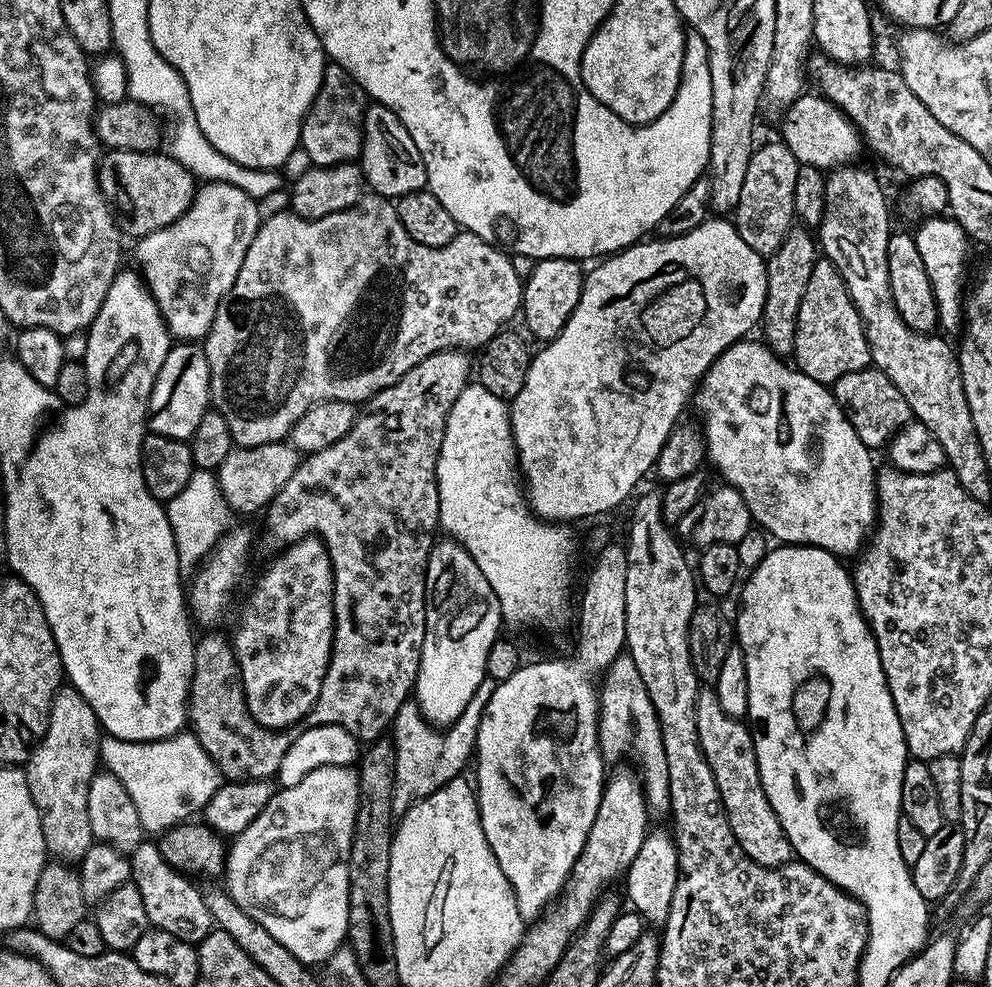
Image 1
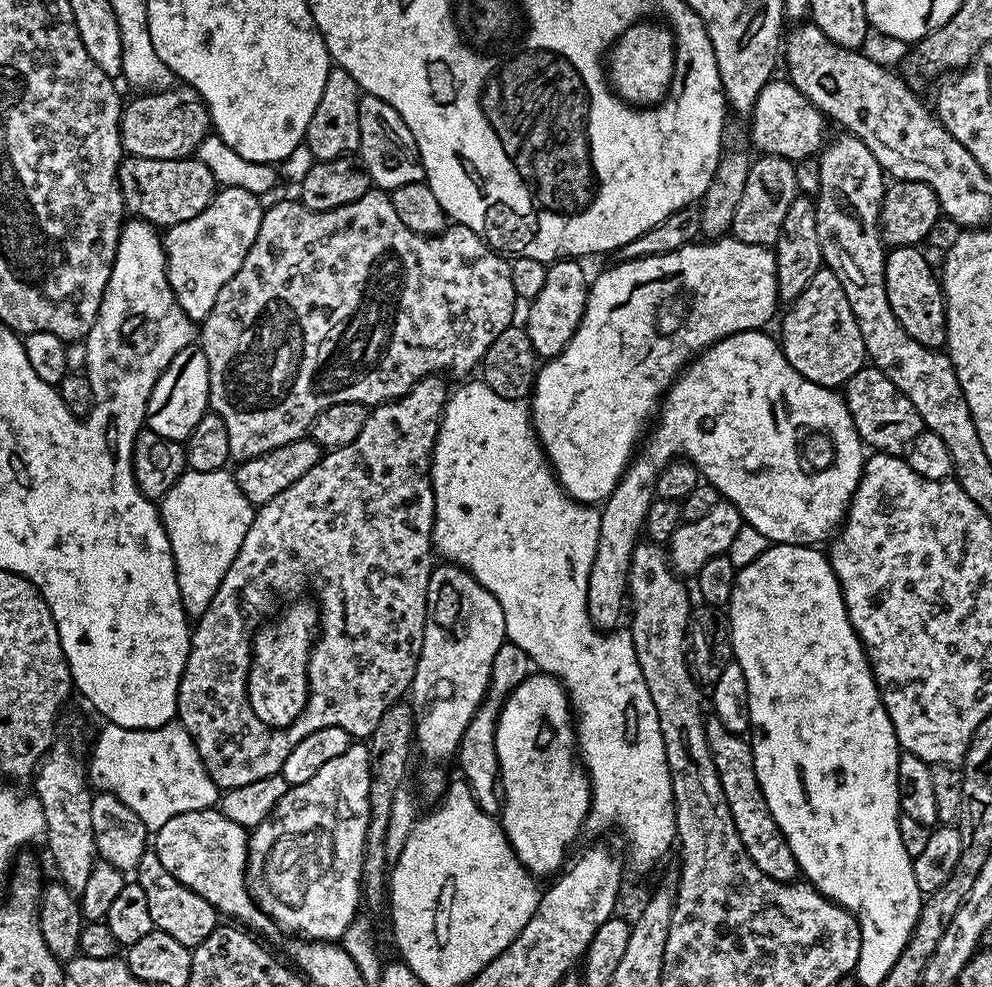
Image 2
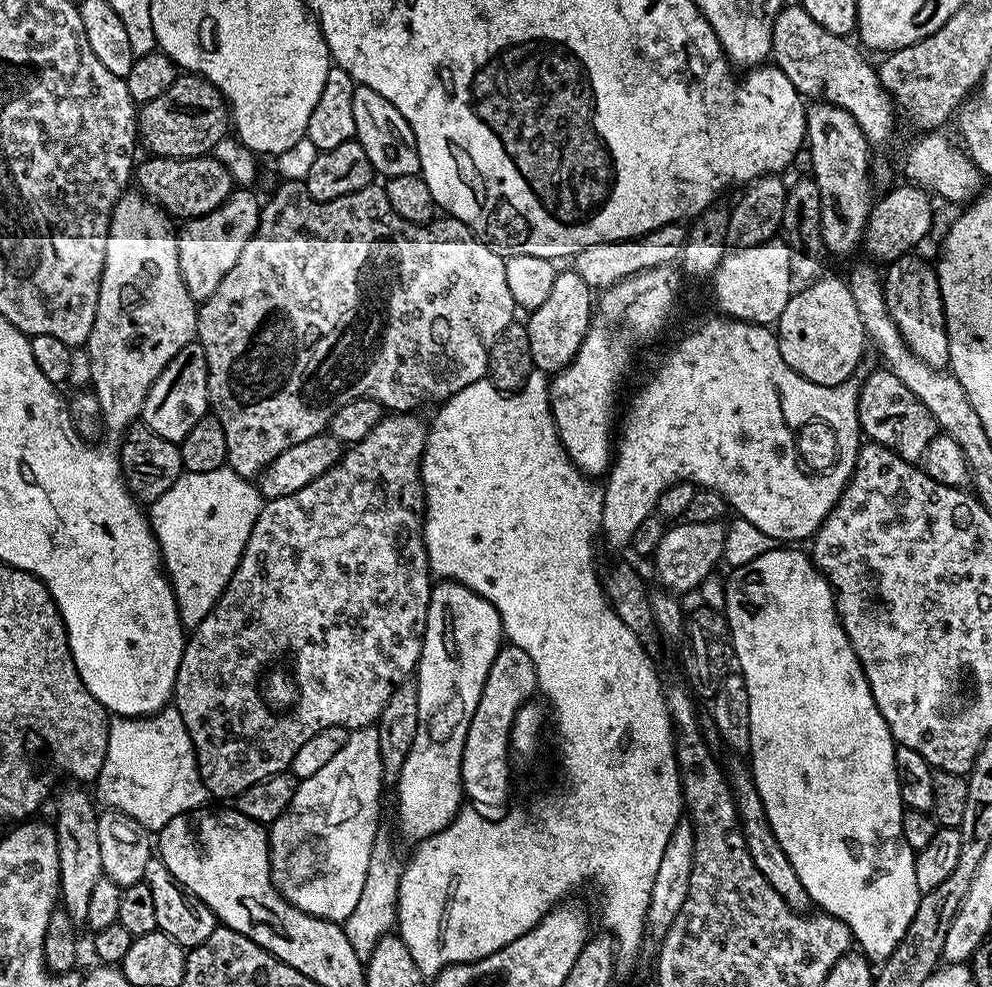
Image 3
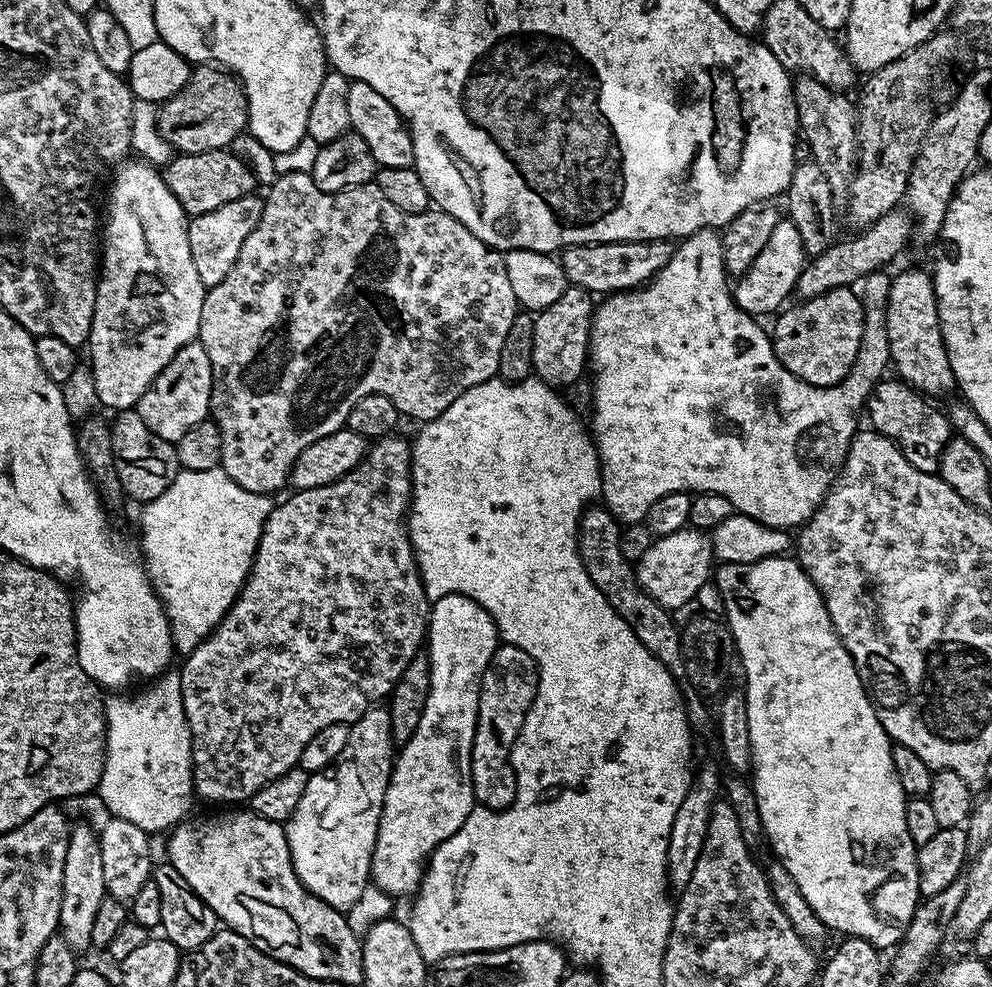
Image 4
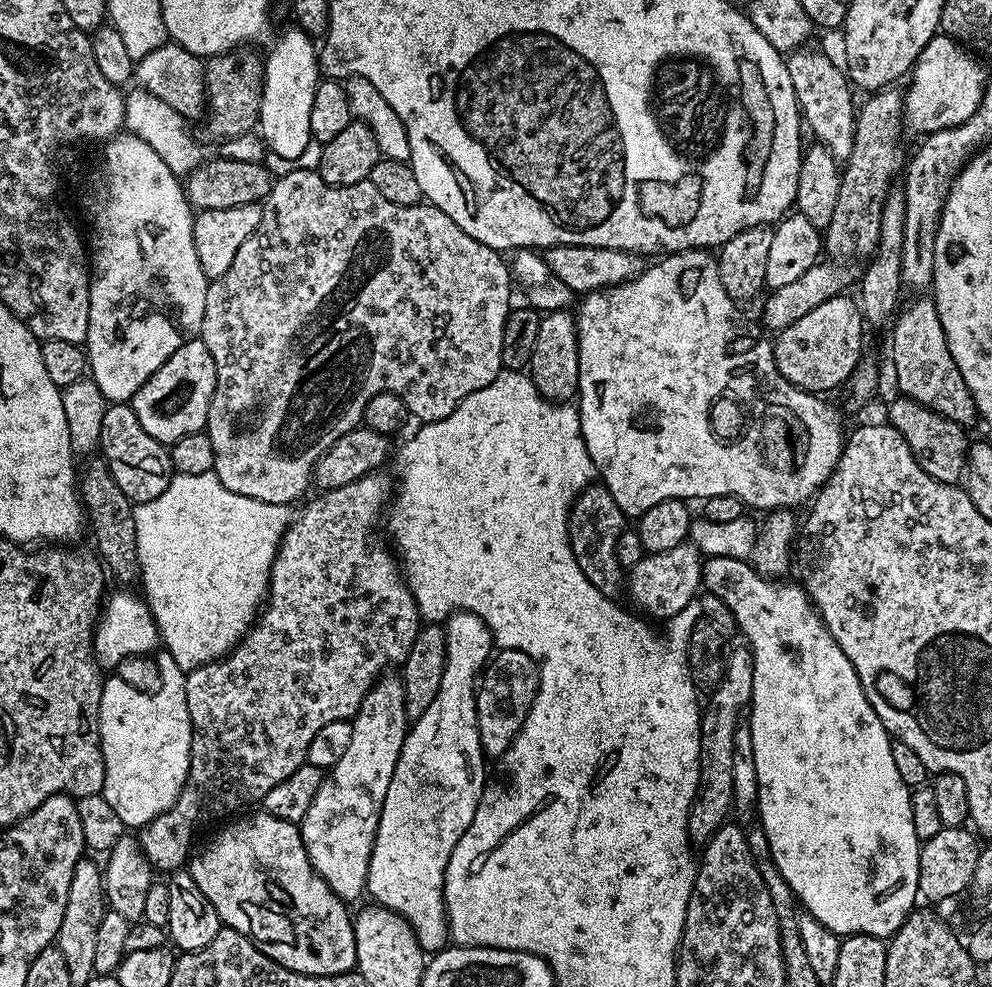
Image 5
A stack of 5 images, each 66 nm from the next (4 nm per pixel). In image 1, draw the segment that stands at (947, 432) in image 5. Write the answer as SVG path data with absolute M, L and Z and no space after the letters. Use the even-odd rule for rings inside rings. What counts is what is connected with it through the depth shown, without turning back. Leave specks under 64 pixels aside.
M869 366L862 370L854 370L854 374L842 374L836 383L831 385L832 395L841 404L844 415L850 426L854 426L854 434L862 438L869 450L883 449L891 441L899 428L913 419L912 407L902 398L898 386L886 378L876 367Z

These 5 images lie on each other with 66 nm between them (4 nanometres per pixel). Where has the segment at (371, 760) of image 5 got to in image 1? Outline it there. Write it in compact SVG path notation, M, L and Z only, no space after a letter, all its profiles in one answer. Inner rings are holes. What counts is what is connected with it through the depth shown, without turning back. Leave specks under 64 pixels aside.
M322 766L318 770L312 771L311 774L306 774L306 778L302 778L302 782L298 782L298 786L280 788L276 791L274 798L270 798L266 810L262 810L262 814L258 814L258 818L254 818L254 822L250 822L250 826L246 826L246 830L242 830L239 836L231 841L230 849L226 854L226 867L222 876L223 879L228 879L228 884L226 883L228 895L234 902L238 902L240 908L246 910L246 914L250 914L254 918L254 922L266 926L266 930L270 930L270 934L274 934L274 938L278 938L278 942L282 942L282 946L286 946L286 950L290 950L290 954L294 954L294 958L298 958L309 966L323 965L337 948L345 943L348 934L348 895L350 894L348 859L350 858L350 846L359 801L360 777L355 767Z

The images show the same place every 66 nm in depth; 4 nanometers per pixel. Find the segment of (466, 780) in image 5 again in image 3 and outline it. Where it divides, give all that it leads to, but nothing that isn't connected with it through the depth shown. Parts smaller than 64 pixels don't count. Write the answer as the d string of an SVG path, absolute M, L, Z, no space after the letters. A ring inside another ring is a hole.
M451 578L441 579L433 587L426 614L422 654L414 673L414 683L418 690L418 730L414 734L410 754L402 764L399 776L394 780L396 784L394 824L399 835L401 837L404 835L406 839L412 840L411 842L425 840L427 836L440 832L452 821L457 812L461 811L465 803L464 783L460 780L462 750L466 746L466 734L470 730L470 722L480 701L488 671L501 646L500 615L489 600Z

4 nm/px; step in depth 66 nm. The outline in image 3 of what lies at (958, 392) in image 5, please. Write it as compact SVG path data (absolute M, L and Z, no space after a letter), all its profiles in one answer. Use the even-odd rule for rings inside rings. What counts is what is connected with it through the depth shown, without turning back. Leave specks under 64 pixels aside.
M909 254L891 261L887 268L888 273L885 271L882 276L884 301L894 326L918 359L932 368L947 369L950 358L948 324L944 321L944 303L940 297L940 283L935 267L919 260L916 254Z

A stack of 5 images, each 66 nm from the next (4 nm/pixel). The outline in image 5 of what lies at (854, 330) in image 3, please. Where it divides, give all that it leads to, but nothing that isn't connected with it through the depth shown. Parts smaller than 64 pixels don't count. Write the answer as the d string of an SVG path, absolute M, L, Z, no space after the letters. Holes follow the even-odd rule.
M841 294L822 302L822 306L814 306L810 314L798 318L775 337L772 353L778 370L804 392L825 394L839 384L847 385L861 363L866 321L860 314L859 303L850 297Z

